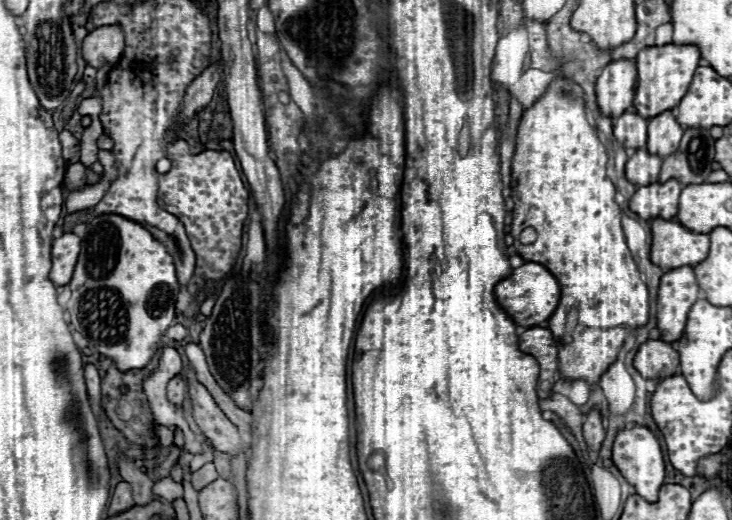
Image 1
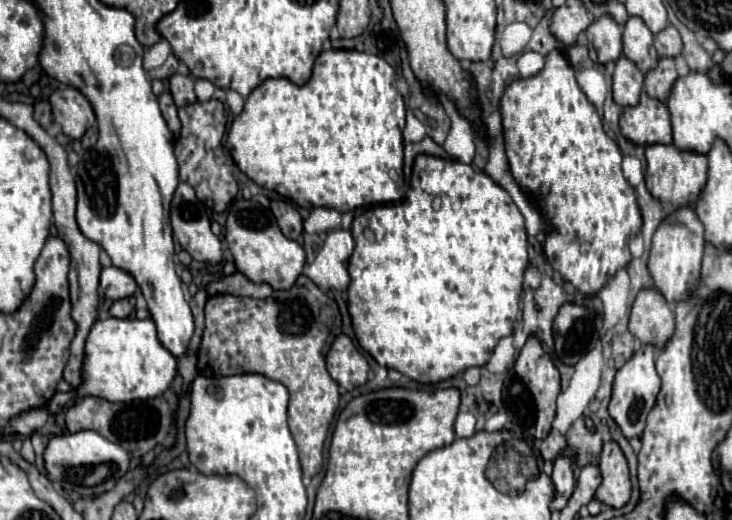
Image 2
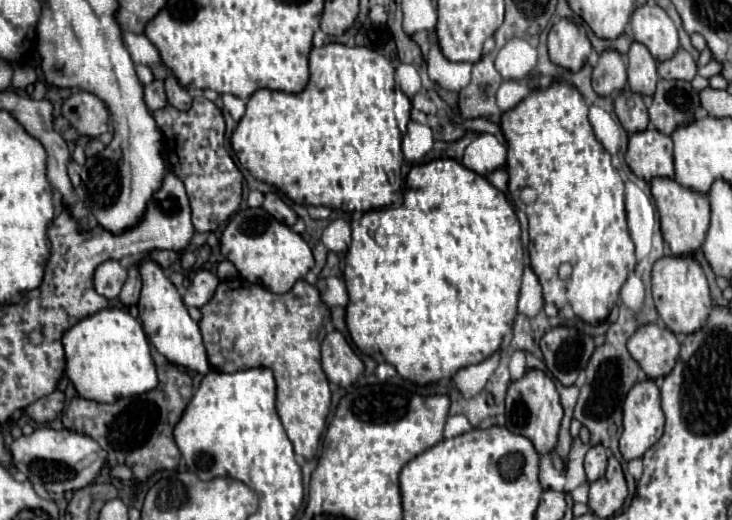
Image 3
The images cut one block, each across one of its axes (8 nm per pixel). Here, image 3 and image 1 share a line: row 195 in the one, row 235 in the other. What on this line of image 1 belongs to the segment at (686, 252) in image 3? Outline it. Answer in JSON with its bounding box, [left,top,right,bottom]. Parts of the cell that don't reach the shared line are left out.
[650,218,710,270]

